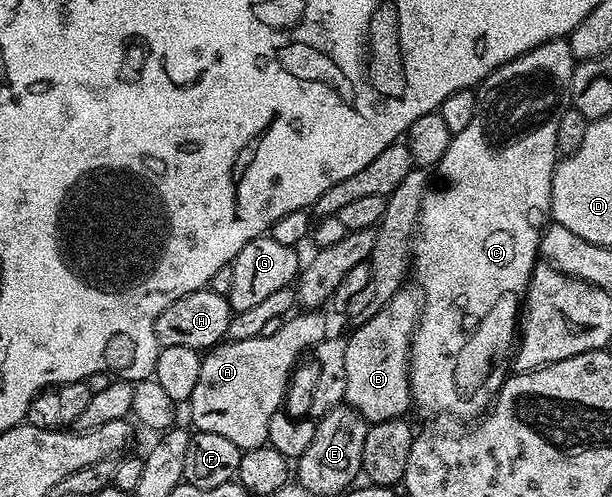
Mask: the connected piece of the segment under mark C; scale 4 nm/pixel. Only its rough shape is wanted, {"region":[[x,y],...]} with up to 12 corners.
{"region":[[566,38],[483,80],[411,257],[414,410],[503,387],[551,219]]}

